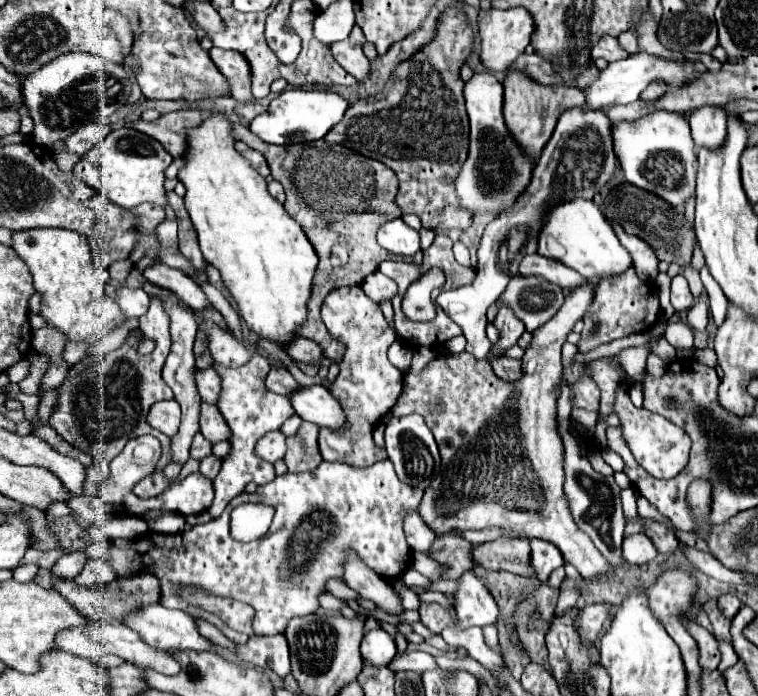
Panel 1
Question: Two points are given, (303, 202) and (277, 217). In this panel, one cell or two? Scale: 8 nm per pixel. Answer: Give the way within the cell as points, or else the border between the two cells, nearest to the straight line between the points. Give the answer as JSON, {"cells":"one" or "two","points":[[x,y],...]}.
{"cells":"two","points":[[284,204],[286,211],[304,230],[306,237],[311,241],[312,247],[314,247],[319,257],[319,265],[313,278],[312,289]]}

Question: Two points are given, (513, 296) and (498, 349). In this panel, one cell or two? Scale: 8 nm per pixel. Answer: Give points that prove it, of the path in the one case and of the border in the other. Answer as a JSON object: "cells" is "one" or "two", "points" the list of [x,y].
{"cells":"two","points":[[493,324],[496,315],[498,315],[500,307],[506,306],[507,308],[510,308],[511,312],[513,312],[513,314],[525,325],[526,331]]}

